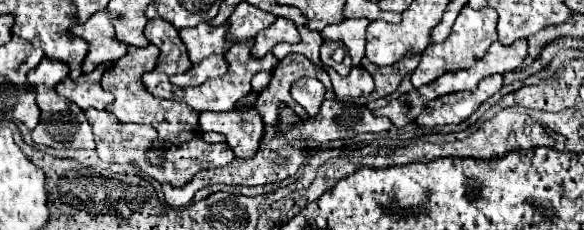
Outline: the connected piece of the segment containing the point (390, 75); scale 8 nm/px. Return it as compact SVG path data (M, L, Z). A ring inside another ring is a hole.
M414 54L410 58L404 58L402 62L396 62L394 66L384 66L384 68L372 64L368 58L362 58L362 66L366 66L366 70L370 72L370 76L374 78L374 84L376 84L376 88L372 92L372 100L392 94L398 88L398 84L402 82L402 78L408 76L418 66L420 58L422 58L422 54Z

